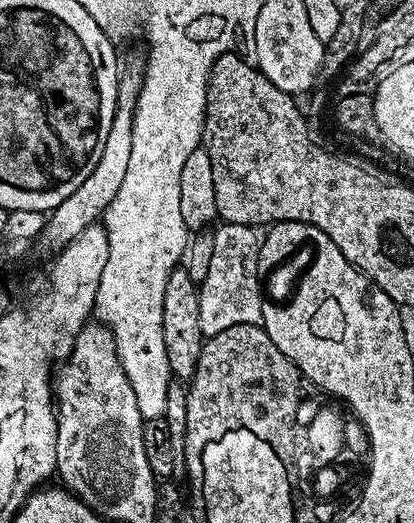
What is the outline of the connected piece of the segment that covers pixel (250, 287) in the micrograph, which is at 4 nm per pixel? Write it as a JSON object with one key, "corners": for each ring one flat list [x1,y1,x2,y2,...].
{"corners":[[222,222,214,228,212,255,207,275,199,283,199,327,204,338,214,337,229,327,262,326,261,278,258,275,258,232,249,225]]}

